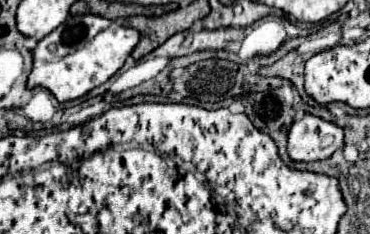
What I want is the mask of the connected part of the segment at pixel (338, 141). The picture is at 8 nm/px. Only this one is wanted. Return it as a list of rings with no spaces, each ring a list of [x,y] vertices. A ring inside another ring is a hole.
[[[315,115],[295,119],[289,129],[287,153],[291,161],[319,161],[343,145],[343,129]]]

